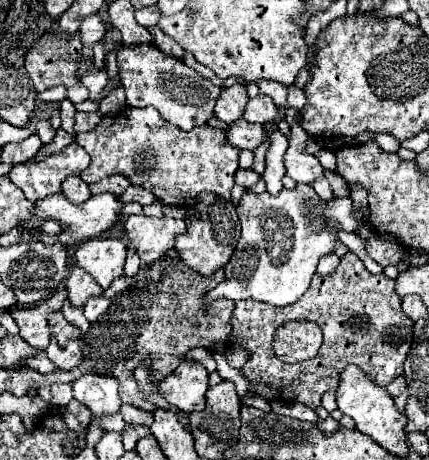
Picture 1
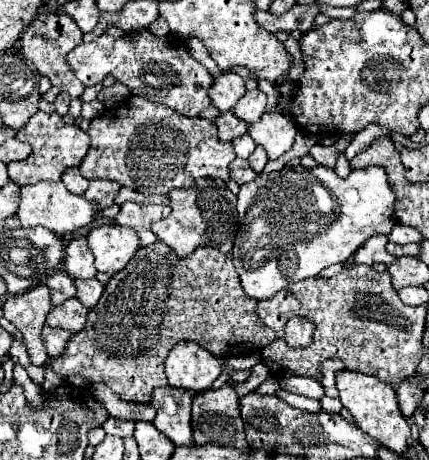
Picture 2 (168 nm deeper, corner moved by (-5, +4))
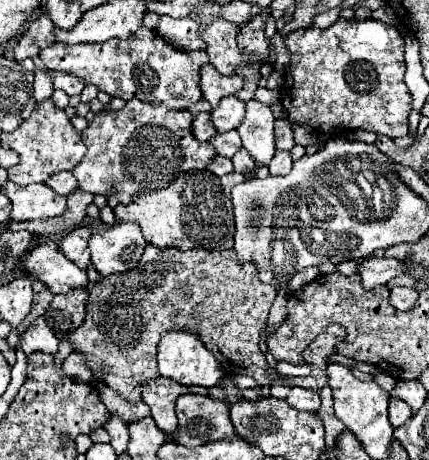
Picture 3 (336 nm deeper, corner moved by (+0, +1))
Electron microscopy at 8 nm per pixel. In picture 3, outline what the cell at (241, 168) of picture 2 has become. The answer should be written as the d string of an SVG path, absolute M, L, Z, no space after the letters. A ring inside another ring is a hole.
M218 157L218 159L214 159L214 163L210 165L210 171L212 171L214 175L222 177L222 175L226 175L226 173L232 173L234 167L232 167L230 159L226 159L226 157Z

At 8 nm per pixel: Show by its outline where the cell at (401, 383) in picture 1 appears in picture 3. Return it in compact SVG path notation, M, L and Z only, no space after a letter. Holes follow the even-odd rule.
M390 397L390 407L388 407L388 415L390 415L390 423L394 427L400 427L402 423L406 423L412 417L412 411L408 407L406 401L398 399L398 397Z

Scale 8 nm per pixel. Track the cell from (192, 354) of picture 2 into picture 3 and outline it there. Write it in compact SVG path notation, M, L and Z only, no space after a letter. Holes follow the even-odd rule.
M168 331L162 335L158 343L158 367L162 377L172 379L180 385L212 387L224 377L224 371L216 361L216 357L202 345L202 341L194 333L186 333L186 331Z

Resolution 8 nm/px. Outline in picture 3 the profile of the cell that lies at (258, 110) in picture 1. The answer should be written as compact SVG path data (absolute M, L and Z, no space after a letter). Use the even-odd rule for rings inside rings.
M230 95L222 99L218 107L212 109L212 123L220 133L232 131L238 127L238 123L242 123L244 113L246 113L246 103Z

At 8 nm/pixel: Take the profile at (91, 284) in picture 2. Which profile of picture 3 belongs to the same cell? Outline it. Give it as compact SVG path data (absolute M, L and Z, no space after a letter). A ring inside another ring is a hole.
M42 243L26 257L26 269L44 281L52 293L66 293L78 287L88 287L86 271L68 261L54 243Z

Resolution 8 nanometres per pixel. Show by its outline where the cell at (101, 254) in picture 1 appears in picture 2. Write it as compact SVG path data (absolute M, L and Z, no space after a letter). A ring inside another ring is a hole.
M103 224L99 228L93 228L87 240L89 248L95 254L97 270L107 272L109 276L123 270L141 246L139 234L133 228L117 224Z

